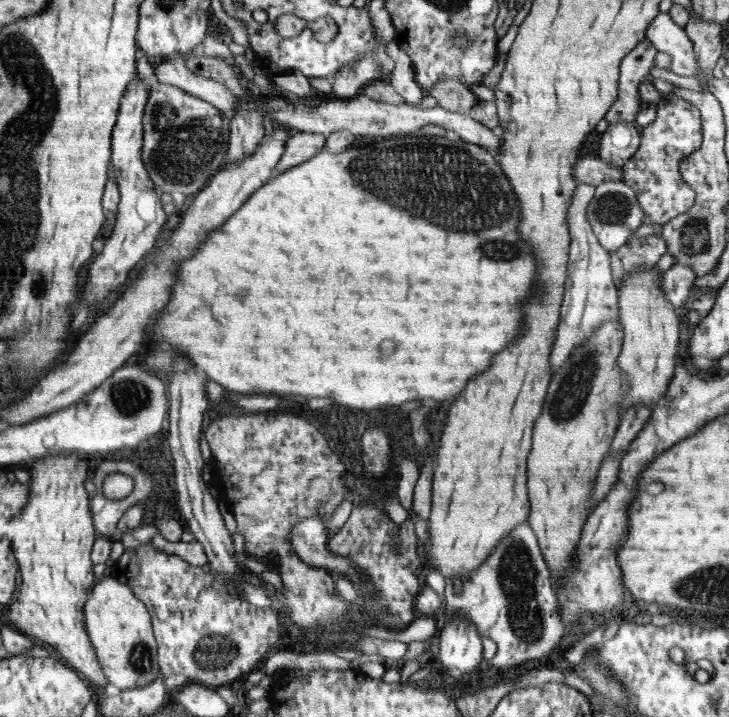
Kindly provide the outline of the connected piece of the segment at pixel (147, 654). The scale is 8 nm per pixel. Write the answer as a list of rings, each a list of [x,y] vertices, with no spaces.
[[[108,573],[93,586],[84,611],[89,637],[97,651],[102,670],[105,671],[105,677],[109,679],[111,690],[143,688],[157,680],[161,665],[157,653],[158,642],[153,633],[152,615],[130,586],[118,582]]]

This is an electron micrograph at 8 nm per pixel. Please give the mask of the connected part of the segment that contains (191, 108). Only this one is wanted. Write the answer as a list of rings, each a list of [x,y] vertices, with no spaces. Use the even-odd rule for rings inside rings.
[[[150,76],[148,82],[150,90],[145,106],[142,149],[145,166],[158,191],[194,194],[206,184],[208,176],[223,168],[222,158],[229,145],[228,132],[232,132],[228,130],[228,118],[222,116],[222,110],[213,103],[177,86],[156,82],[154,76]]]

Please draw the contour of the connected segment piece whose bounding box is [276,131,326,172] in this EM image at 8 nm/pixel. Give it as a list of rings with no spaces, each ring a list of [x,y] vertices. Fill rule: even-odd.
[[[293,132],[286,145],[285,153],[282,154],[278,160],[276,170],[278,170],[278,172],[284,172],[314,158],[318,152],[325,150],[325,144],[326,137],[324,134]]]

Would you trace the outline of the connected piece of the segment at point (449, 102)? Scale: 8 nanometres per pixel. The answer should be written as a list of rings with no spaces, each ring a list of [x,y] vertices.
[[[454,79],[440,80],[426,93],[436,98],[442,108],[464,116],[469,114],[478,101],[468,85]]]

